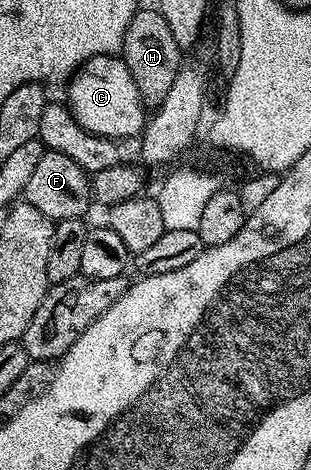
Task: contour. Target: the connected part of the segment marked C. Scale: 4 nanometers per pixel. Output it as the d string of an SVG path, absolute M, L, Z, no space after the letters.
M119 55L90 58L72 73L66 87L66 107L87 132L92 132L95 136L106 136L117 142L124 142L127 136L139 137L143 133L146 105L140 98L138 86L134 86L134 78L126 62Z

